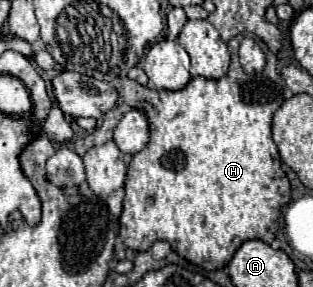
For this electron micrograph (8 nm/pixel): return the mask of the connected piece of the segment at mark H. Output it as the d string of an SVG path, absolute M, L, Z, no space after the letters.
M244 35L240 37L234 37L230 43L228 43L228 49L230 49L230 55L232 55L232 61L230 61L230 71L222 77L222 79L206 79L206 77L194 77L184 89L180 91L156 91L156 89L150 89L150 87L144 87L136 81L130 81L130 79L124 79L122 81L122 89L118 89L120 93L120 99L118 99L118 107L114 107L112 111L108 111L100 125L96 127L96 131L84 139L78 139L76 141L76 153L82 157L86 153L86 147L94 147L94 145L102 145L104 141L110 139L112 131L114 131L114 125L116 125L116 119L120 119L128 109L132 107L138 107L142 109L146 115L148 115L148 121L150 121L150 141L148 145L132 157L130 165L128 165L128 175L126 175L126 199L124 199L124 211L120 215L120 239L124 241L124 245L128 249L134 249L134 251L146 251L148 247L152 247L154 241L168 241L176 253L184 259L188 259L190 263L196 263L200 265L204 261L204 269L206 271L216 271L216 269L222 269L224 265L228 265L228 261L232 259L232 255L236 253L236 249L248 241L248 239L260 239L264 243L272 243L274 241L274 235L276 235L276 217L280 215L280 207L286 205L290 201L290 183L288 183L288 177L286 173L282 171L282 161L280 161L280 153L276 149L276 143L272 141L272 115L274 111L282 105L284 101L284 95L282 95L282 87L278 81L272 81L264 75L246 75L238 63L238 45L240 41L244 39Z

